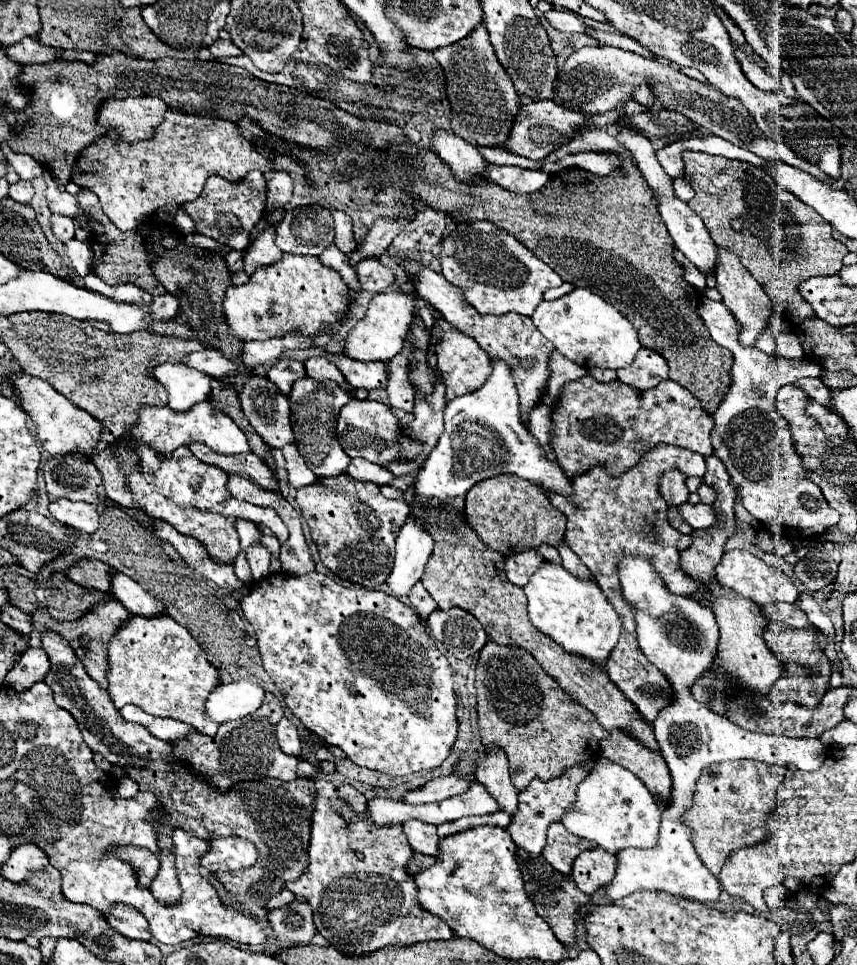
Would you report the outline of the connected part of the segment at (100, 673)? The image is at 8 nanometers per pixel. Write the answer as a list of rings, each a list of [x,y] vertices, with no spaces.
[[[109,599],[109,601],[101,601],[99,605],[93,605],[91,611],[87,611],[85,615],[81,615],[75,621],[59,622],[50,617],[45,609],[36,610],[32,614],[34,627],[37,631],[45,629],[53,629],[57,633],[61,633],[69,645],[75,649],[77,657],[83,661],[87,673],[105,689],[105,667],[107,667],[107,655],[105,655],[105,643],[109,643],[109,639],[113,637],[113,631],[117,631],[117,623],[121,623],[121,619],[129,619],[127,609],[117,601],[117,599]]]

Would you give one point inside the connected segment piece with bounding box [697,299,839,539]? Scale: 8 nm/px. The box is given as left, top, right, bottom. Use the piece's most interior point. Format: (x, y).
(774, 487)

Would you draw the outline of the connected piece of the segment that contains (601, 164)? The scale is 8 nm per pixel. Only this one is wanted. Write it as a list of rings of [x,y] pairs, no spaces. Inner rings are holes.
[[[589,151],[563,157],[563,159],[557,161],[557,165],[564,168],[582,168],[594,175],[609,175],[619,165],[619,161],[617,161],[617,157],[614,155],[605,155]]]

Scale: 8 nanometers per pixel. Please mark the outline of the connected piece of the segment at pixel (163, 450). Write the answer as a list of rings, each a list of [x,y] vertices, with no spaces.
[[[209,401],[197,403],[197,407],[191,407],[189,413],[187,411],[177,413],[173,409],[167,409],[167,407],[143,405],[137,411],[135,425],[129,427],[121,437],[117,437],[115,443],[111,443],[111,447],[115,447],[115,453],[117,453],[117,463],[121,467],[119,471],[127,473],[127,475],[131,475],[131,473],[135,473],[139,469],[135,449],[129,447],[131,443],[151,447],[157,453],[157,457],[161,457],[161,459],[165,455],[171,455],[171,451],[175,451],[177,447],[191,445],[191,443],[205,443],[207,447],[211,447],[213,451],[223,453],[223,455],[245,455],[245,453],[251,451],[245,433],[235,425],[235,421],[229,415],[213,409]]]

